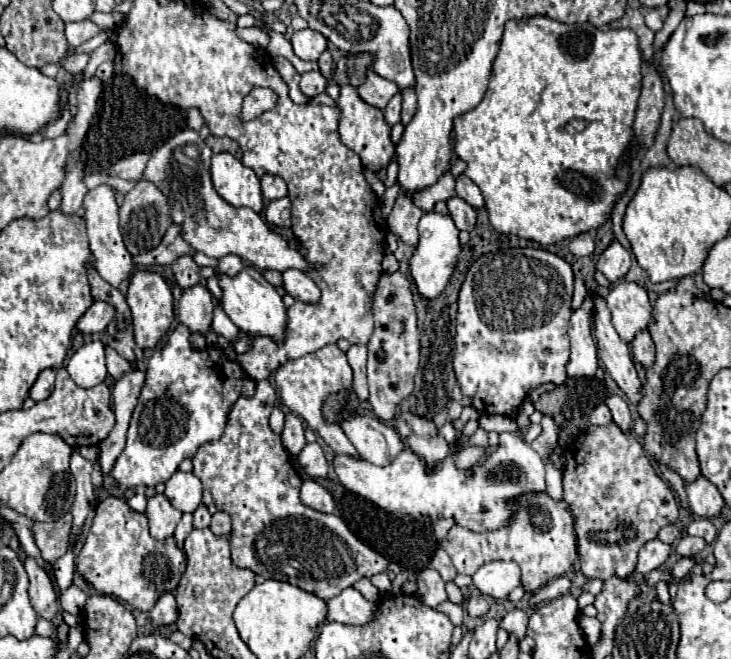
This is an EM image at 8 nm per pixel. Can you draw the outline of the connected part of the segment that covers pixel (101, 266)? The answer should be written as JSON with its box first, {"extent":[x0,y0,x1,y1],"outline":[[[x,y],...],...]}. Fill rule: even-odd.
{"extent":[83,185,133,287],"outline":[[[99,185],[95,189],[89,189],[85,199],[83,199],[83,209],[85,209],[85,221],[87,221],[87,235],[91,243],[91,253],[93,253],[93,265],[97,273],[113,287],[119,287],[123,279],[129,277],[133,271],[133,259],[129,251],[125,249],[123,235],[119,231],[119,207],[115,201],[115,189],[111,185]]]}

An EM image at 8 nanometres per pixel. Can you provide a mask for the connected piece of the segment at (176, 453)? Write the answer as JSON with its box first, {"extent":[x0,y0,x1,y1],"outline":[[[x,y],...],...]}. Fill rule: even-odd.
{"extent":[111,323,253,489],"outline":[[[179,323],[165,345],[149,359],[147,381],[133,411],[127,445],[111,471],[113,483],[119,489],[165,483],[185,457],[195,455],[201,443],[221,437],[229,407],[237,401],[237,395],[253,395],[253,391],[253,381],[219,349],[191,349],[189,329]]]}

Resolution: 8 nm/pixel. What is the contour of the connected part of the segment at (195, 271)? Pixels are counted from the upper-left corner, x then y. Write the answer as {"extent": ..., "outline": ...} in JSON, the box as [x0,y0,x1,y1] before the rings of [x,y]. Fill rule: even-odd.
{"extent":[173,255,201,291],"outline":[[[183,255],[179,257],[175,263],[173,263],[173,273],[175,273],[175,279],[179,283],[179,287],[185,291],[193,285],[197,285],[201,281],[201,275],[199,275],[199,267],[197,263],[193,261],[191,255]]]}

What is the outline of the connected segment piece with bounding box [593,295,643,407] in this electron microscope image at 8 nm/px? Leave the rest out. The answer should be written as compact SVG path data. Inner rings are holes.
M597 295L597 315L593 319L593 327L595 327L593 335L595 335L599 359L603 361L607 371L611 373L617 387L625 393L627 401L637 407L643 399L643 395L641 395L643 383L637 375L629 345L623 343L621 337L617 335L617 331L611 323L609 309L599 295Z

